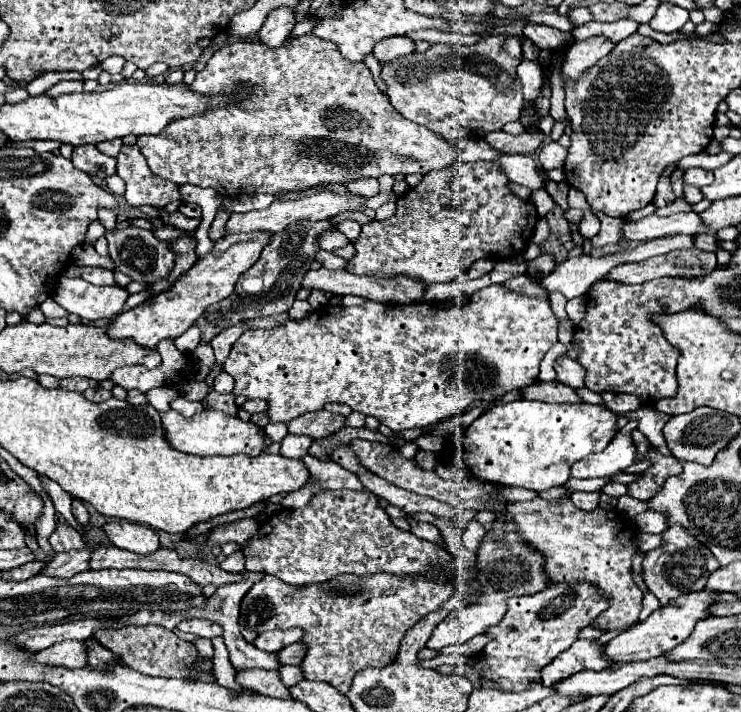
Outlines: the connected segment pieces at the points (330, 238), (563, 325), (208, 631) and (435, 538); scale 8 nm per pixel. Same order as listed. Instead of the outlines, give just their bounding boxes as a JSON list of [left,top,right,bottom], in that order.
[[318,229,350,251],[558,319,575,344],[178,619,222,639],[408,517,440,543]]

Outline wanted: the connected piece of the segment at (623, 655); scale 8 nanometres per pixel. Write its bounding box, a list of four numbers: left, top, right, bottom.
[606,587,720,663]

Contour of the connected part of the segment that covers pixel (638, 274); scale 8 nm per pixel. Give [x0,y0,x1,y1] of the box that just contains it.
[604,247,718,285]

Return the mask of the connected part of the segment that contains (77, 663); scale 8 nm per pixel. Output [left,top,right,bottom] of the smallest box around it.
[34,641,88,669]

